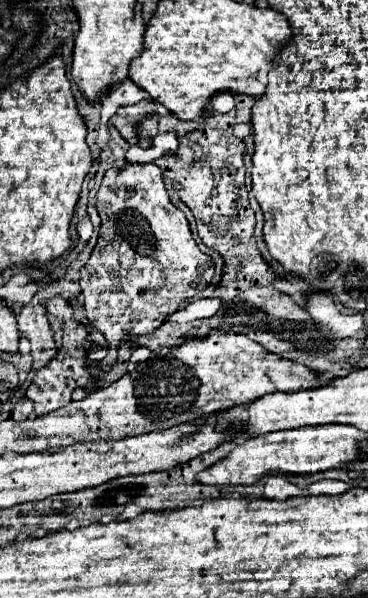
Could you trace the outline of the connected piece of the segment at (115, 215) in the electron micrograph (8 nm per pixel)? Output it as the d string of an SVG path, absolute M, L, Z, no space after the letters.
M127 163L119 171L107 171L97 191L97 211L101 217L99 241L85 267L81 267L79 283L85 297L85 317L109 343L109 353L101 361L101 369L109 371L117 359L117 347L121 341L127 337L149 335L161 327L171 313L181 309L211 283L215 265L213 259L197 247L185 213L171 203L161 169L155 163Z

